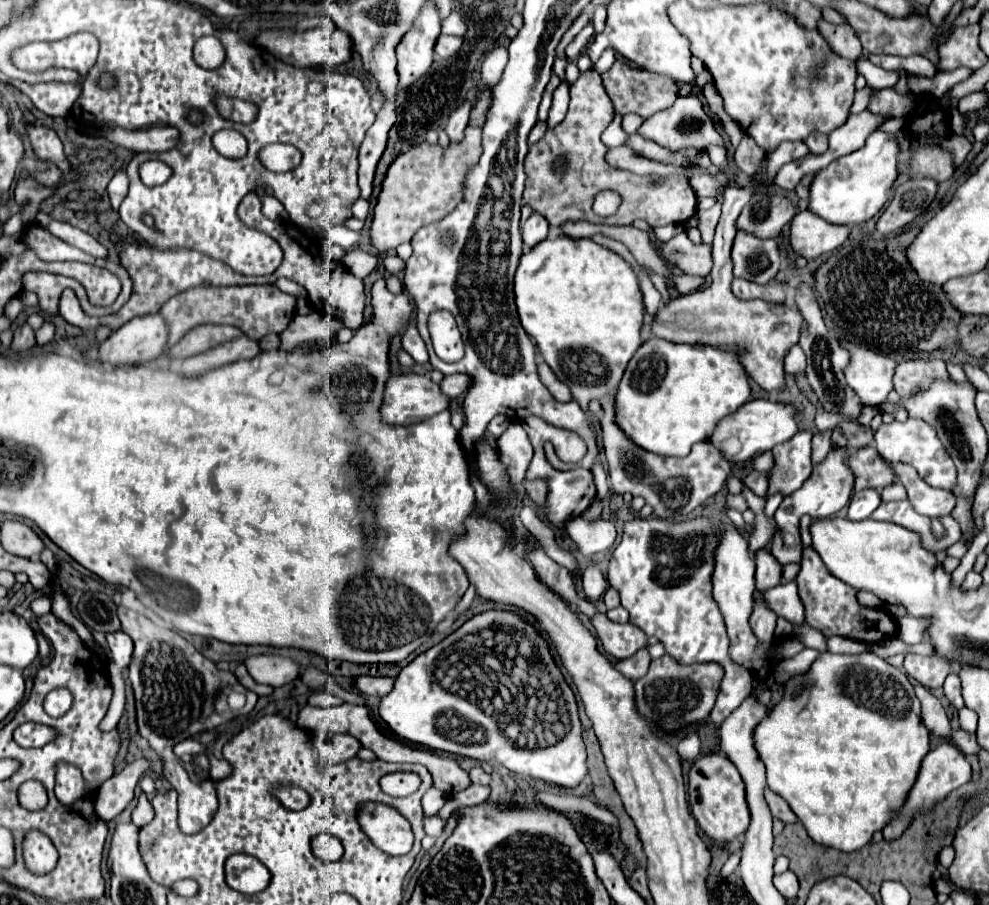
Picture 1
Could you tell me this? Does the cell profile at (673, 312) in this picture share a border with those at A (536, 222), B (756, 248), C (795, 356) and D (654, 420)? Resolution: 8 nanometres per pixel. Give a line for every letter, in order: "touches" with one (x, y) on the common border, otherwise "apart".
A: apart
B: touches (731, 256)
C: touches (785, 356)
D: touches (710, 346)

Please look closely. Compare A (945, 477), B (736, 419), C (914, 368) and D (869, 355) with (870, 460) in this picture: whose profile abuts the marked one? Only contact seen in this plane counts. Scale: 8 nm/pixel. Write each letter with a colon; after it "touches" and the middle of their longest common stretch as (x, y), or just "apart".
A: touches (880, 454)
B: apart
C: apart
D: apart

